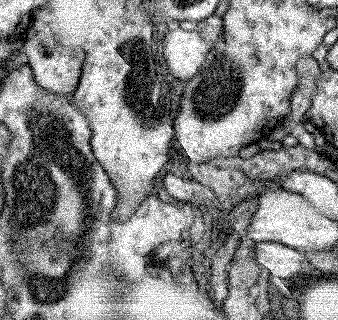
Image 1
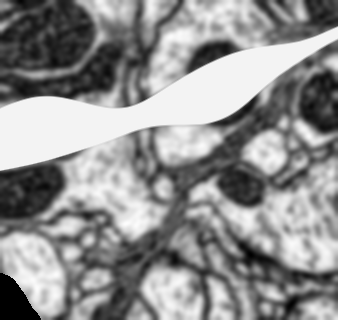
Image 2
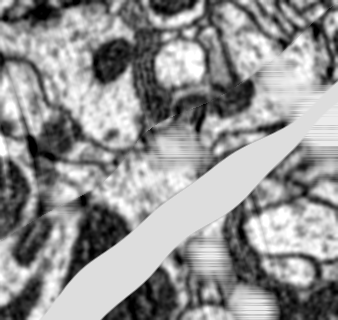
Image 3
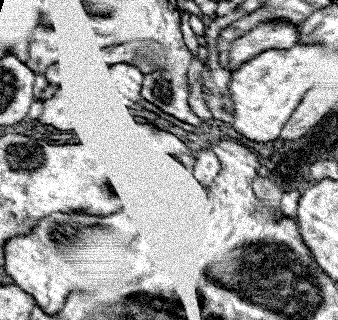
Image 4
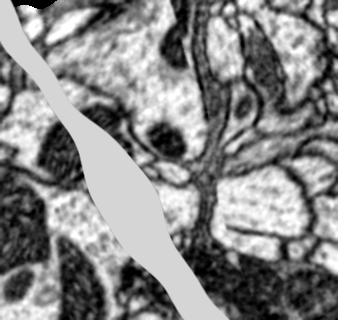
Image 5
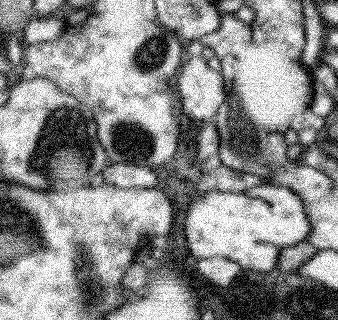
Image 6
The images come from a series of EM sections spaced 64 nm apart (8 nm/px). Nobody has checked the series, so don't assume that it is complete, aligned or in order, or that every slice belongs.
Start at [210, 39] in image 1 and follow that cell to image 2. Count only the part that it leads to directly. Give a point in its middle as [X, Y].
[299, 162]

